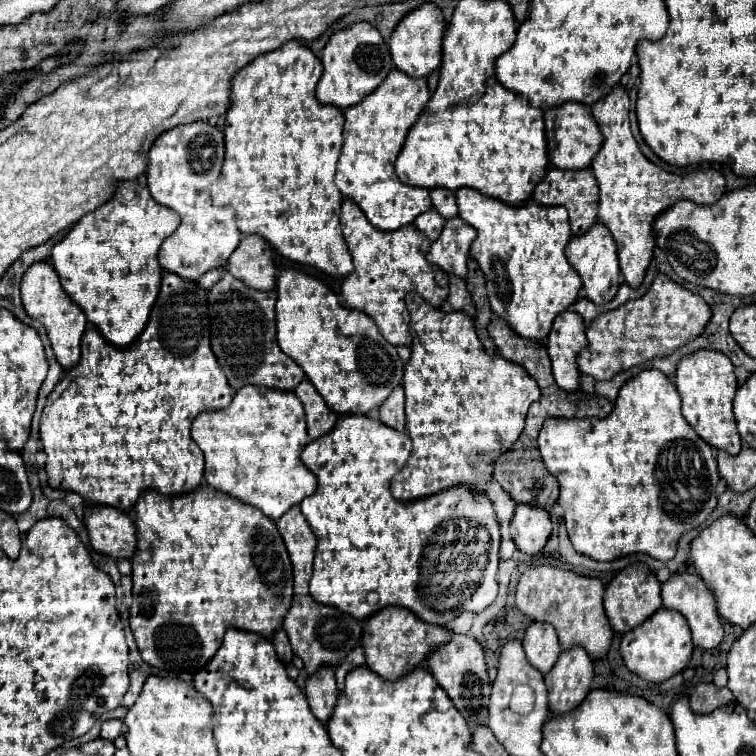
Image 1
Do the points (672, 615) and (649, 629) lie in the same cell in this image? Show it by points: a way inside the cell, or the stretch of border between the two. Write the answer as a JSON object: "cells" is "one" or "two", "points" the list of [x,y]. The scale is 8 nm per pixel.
{"cells":"one","points":[[659,619]]}

